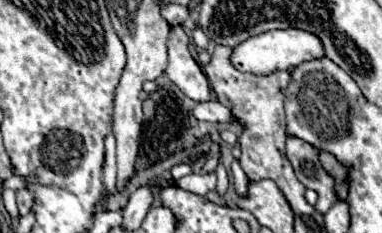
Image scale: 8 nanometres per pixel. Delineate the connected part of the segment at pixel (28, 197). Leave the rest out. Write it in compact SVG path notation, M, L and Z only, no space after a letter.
M19 189L17 191L17 205L19 205L19 213L25 215L31 211L31 205L35 201L35 195L29 189Z

